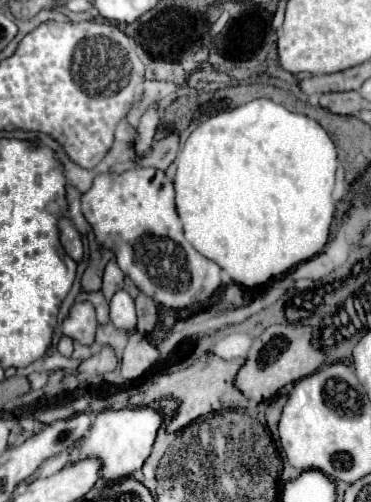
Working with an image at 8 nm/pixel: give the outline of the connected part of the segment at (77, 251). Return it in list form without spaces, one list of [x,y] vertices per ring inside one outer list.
[[[61,218],[61,220],[59,220],[59,230],[61,230],[61,244],[63,244],[65,252],[67,252],[75,262],[81,262],[81,260],[83,260],[81,234],[75,230],[75,226],[71,224],[69,218]]]

